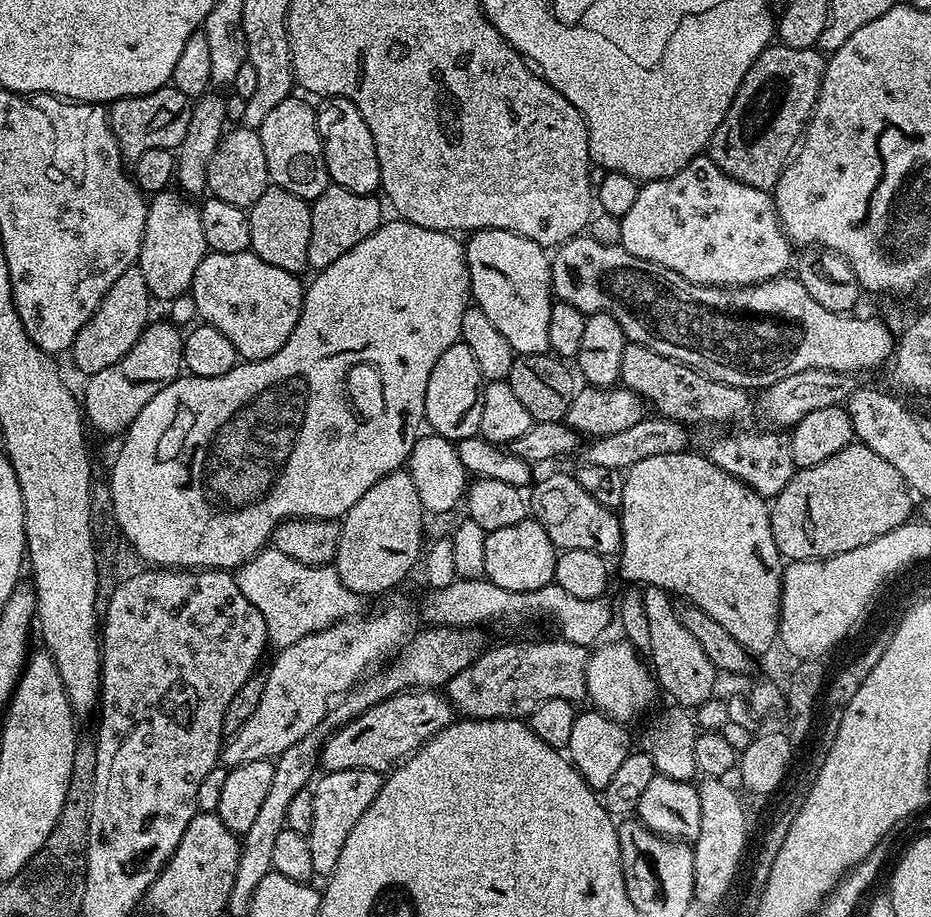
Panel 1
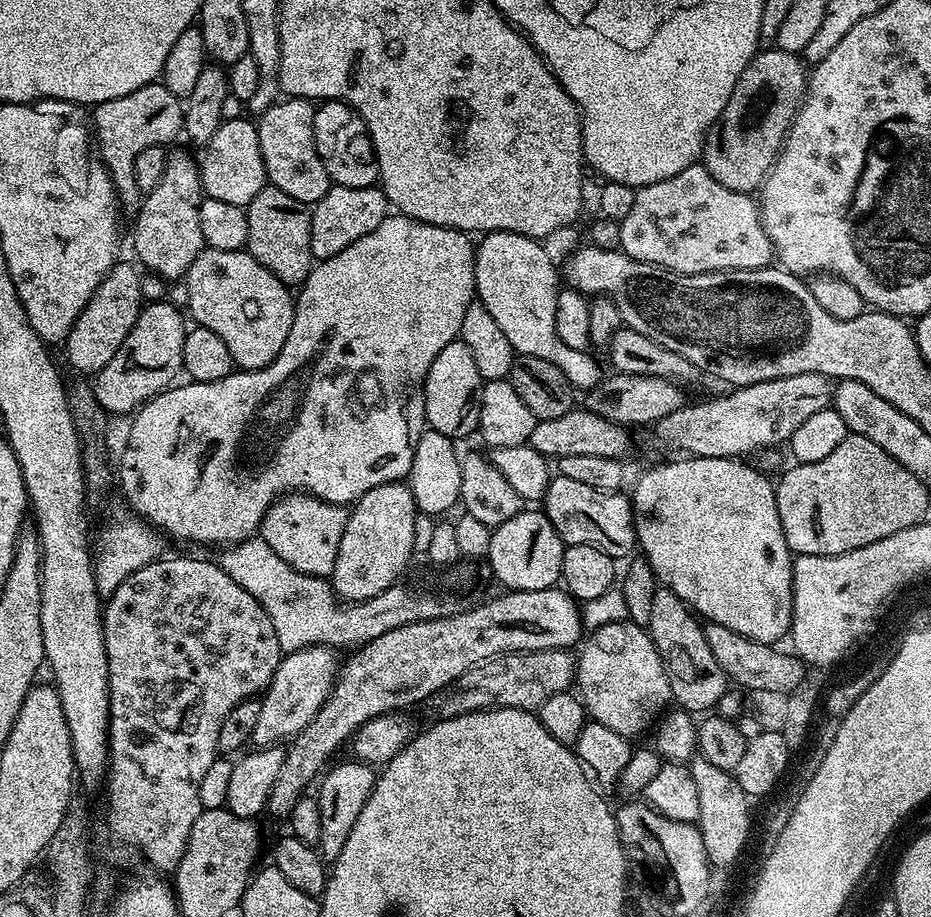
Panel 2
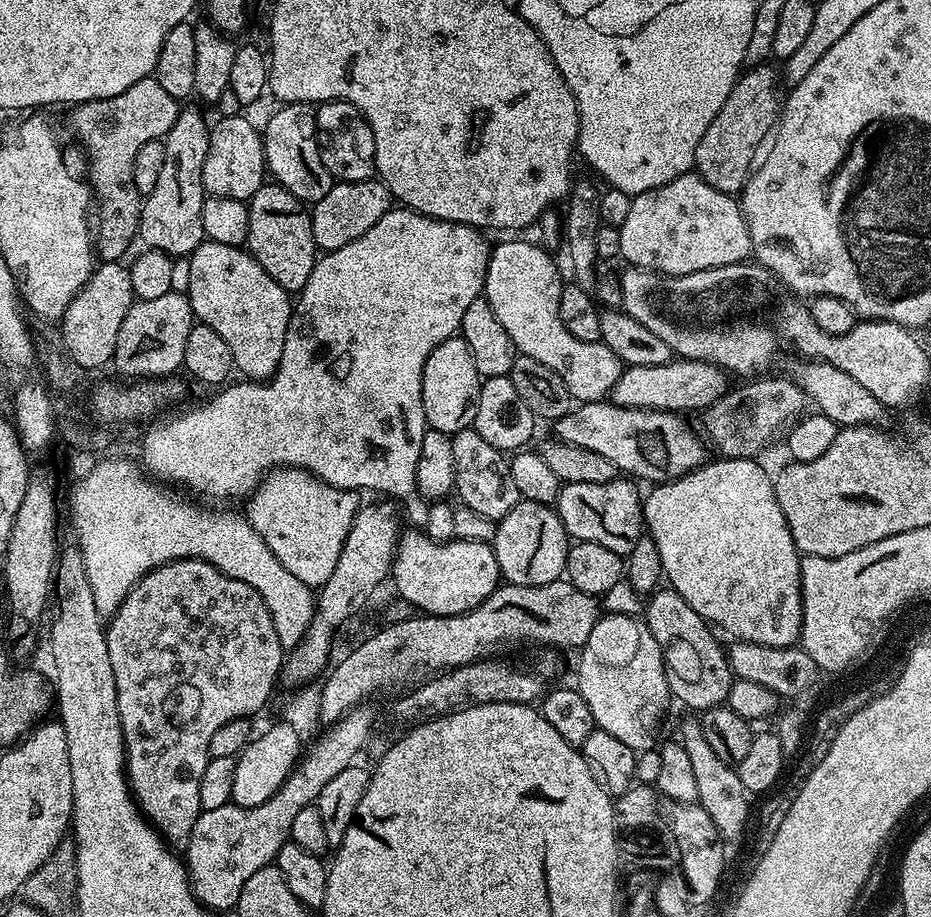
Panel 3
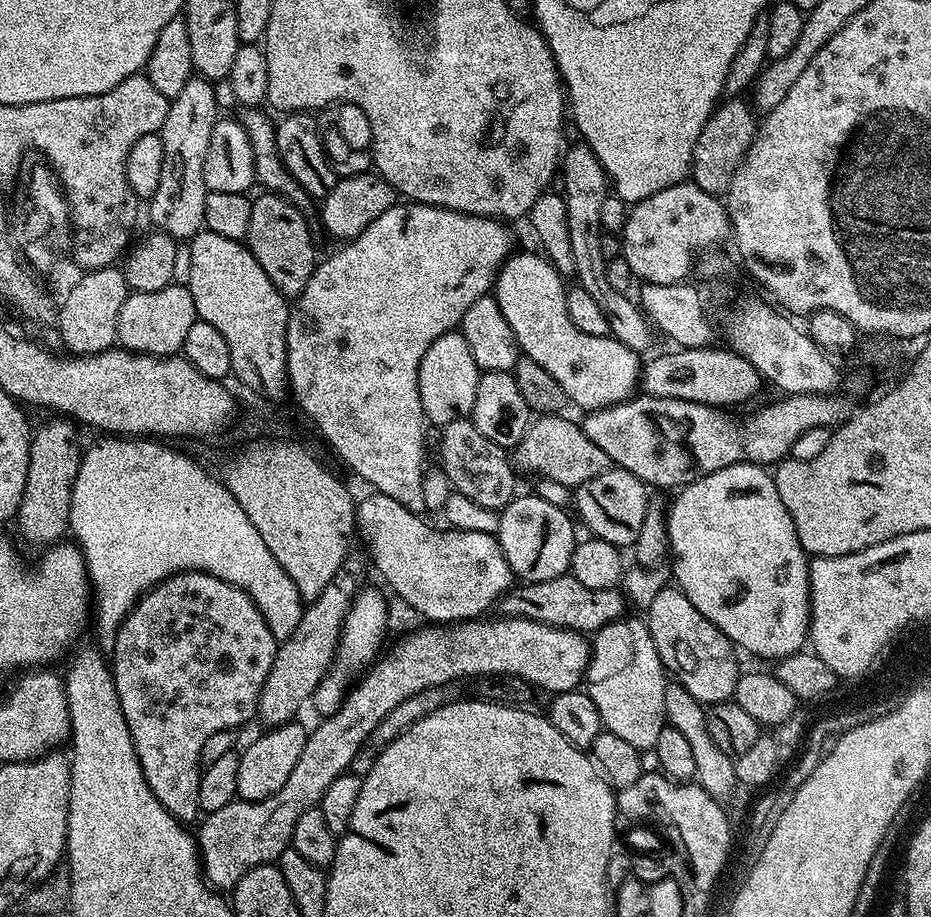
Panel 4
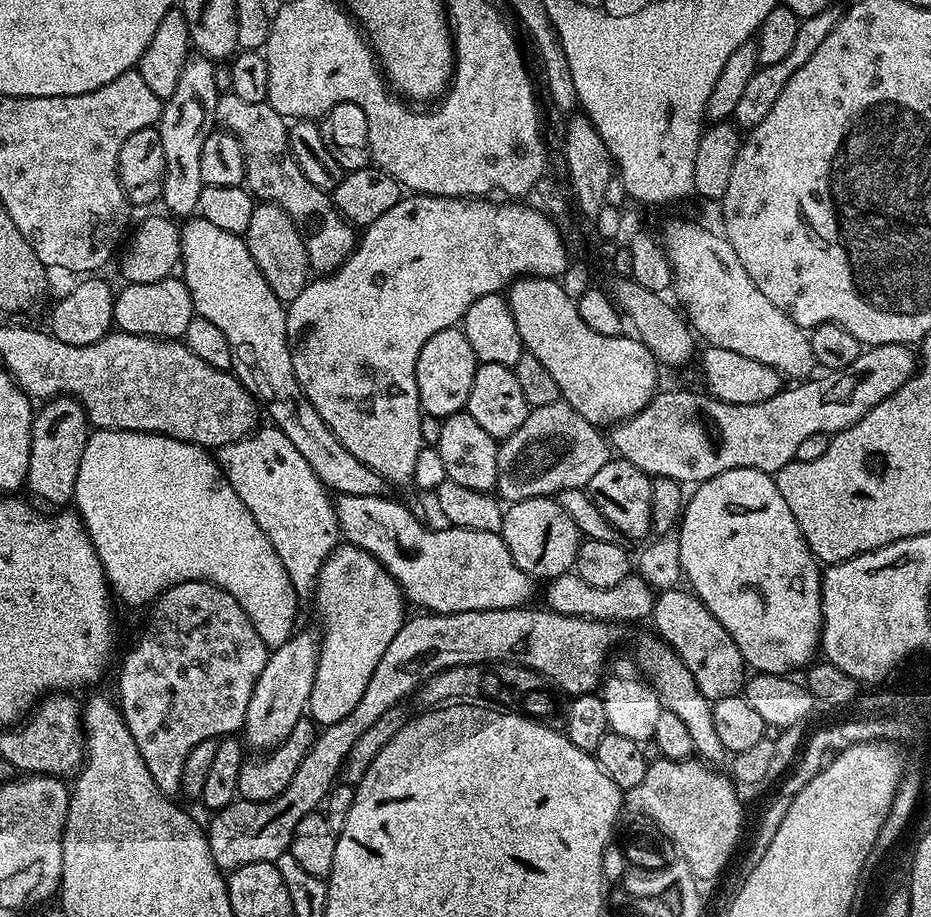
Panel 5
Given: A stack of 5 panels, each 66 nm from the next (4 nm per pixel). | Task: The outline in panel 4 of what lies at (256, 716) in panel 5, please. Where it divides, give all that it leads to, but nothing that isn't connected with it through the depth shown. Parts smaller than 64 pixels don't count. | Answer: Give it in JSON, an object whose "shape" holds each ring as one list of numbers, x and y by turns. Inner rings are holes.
{"shape":[[344,566,334,574,333,580,322,590,318,598,305,607,298,626,294,626,294,634,290,638,279,641,274,658,274,666,270,666,270,674,266,674,266,682,260,695,259,719,264,719,268,726,287,724,304,703,311,701,316,695,316,687,324,682,337,659,340,646,340,627,348,618,350,606,354,603,362,581]]}

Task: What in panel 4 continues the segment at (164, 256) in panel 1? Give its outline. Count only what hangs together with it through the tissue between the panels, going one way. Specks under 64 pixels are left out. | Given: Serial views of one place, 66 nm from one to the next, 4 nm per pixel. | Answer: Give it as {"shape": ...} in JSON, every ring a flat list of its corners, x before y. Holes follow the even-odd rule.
{"shape":[[193,78,186,82,186,86,182,86,177,96,171,97,166,122,159,130,164,151,162,178,158,178,158,190,154,190,147,201,146,216,152,219,153,229,177,242,191,241,204,228,204,211,209,191,202,166,217,119,218,109,212,84,203,78]]}

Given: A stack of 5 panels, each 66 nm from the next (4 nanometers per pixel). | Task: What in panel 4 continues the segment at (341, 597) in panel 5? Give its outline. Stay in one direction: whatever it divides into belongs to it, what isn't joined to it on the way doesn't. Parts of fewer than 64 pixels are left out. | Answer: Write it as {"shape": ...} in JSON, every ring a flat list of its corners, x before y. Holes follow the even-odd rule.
{"shape":[[361,587,357,591,354,603,348,611,348,618,340,627,340,646,338,649,338,659,333,663,330,674,324,677,324,682,316,687,314,704,320,708,331,709,332,700,335,702,343,701,350,691,350,680,348,676,357,675,356,668,364,670,373,663,374,655,372,652,379,653,380,636,388,632,388,604,380,597,380,592,376,588]]}

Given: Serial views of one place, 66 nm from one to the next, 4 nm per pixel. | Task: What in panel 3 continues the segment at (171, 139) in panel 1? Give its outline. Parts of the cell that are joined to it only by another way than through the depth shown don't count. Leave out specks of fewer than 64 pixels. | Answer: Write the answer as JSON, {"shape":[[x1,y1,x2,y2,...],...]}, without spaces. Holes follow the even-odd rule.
{"shape":[[155,75,134,82,134,86,114,94,114,98,91,100,71,109,72,132,86,153,88,182,98,204,100,200,100,232,98,228,94,252,101,261,119,261,132,239,137,239,142,197,138,186,134,186,134,158,138,158,138,150,146,142,164,139,180,110,178,101,158,86]]}

